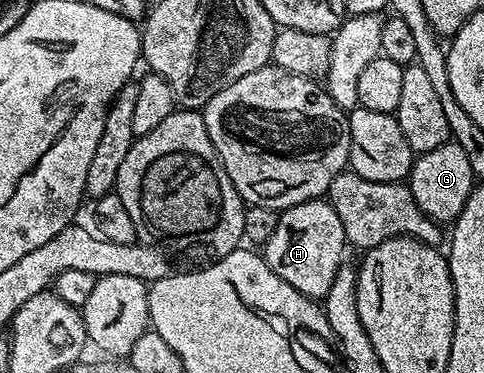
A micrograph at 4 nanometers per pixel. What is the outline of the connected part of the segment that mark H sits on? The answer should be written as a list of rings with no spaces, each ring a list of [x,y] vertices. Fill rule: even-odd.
[[[327,198],[307,199],[293,207],[280,212],[278,229],[274,229],[270,241],[262,245],[264,260],[286,281],[286,285],[294,285],[298,293],[308,299],[323,300],[325,293],[334,281],[334,273],[338,273],[345,258],[346,240],[342,221],[338,221],[338,213],[334,213],[332,204]]]

